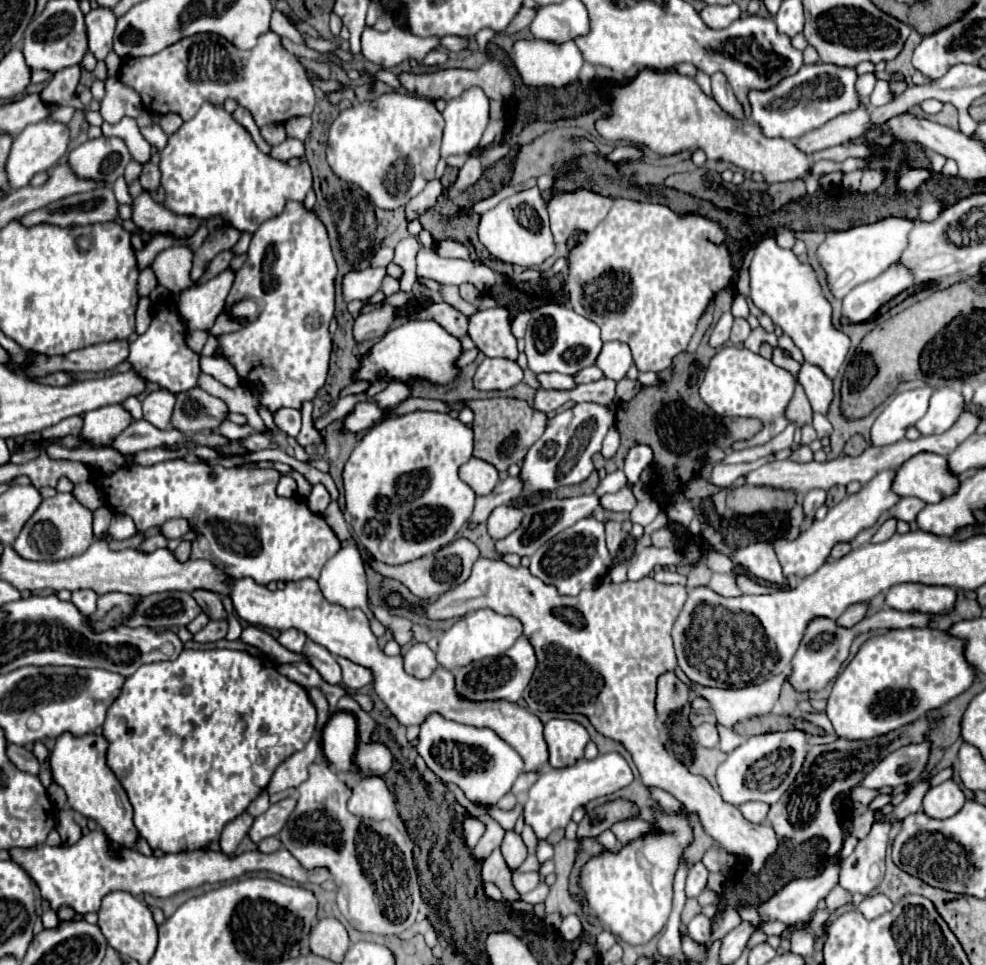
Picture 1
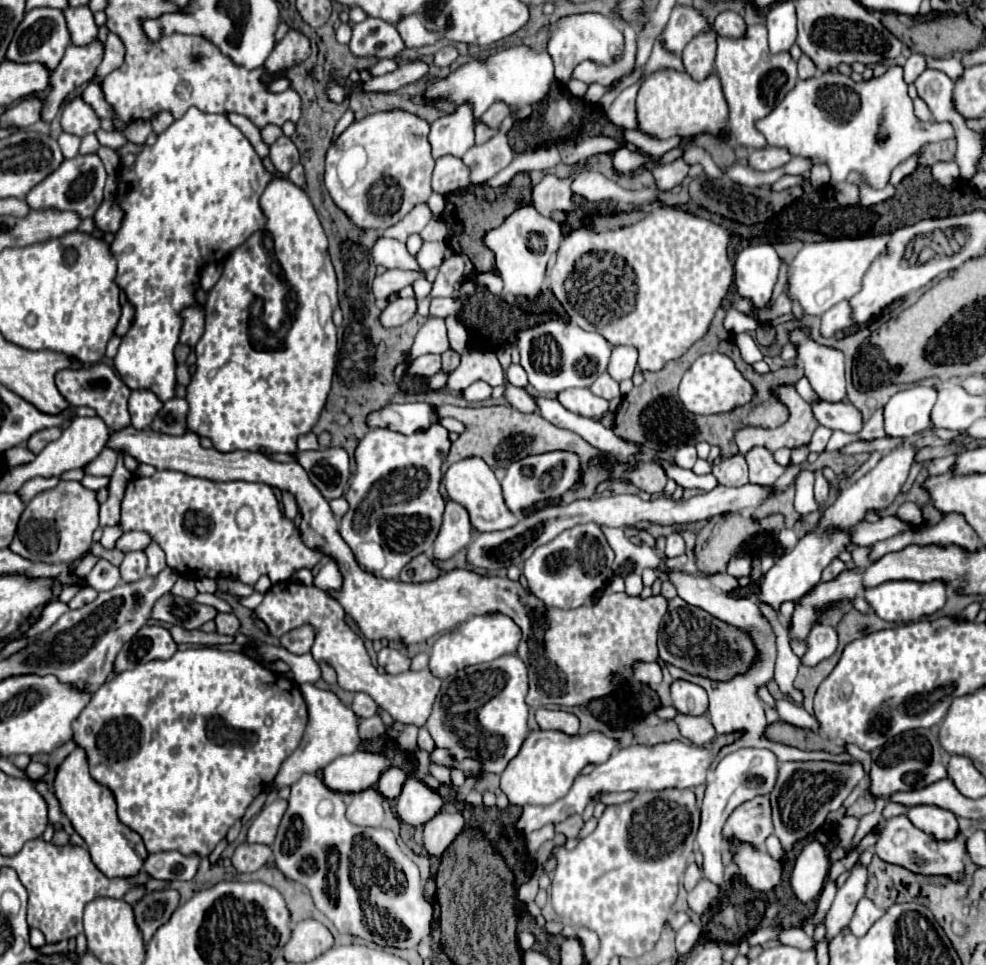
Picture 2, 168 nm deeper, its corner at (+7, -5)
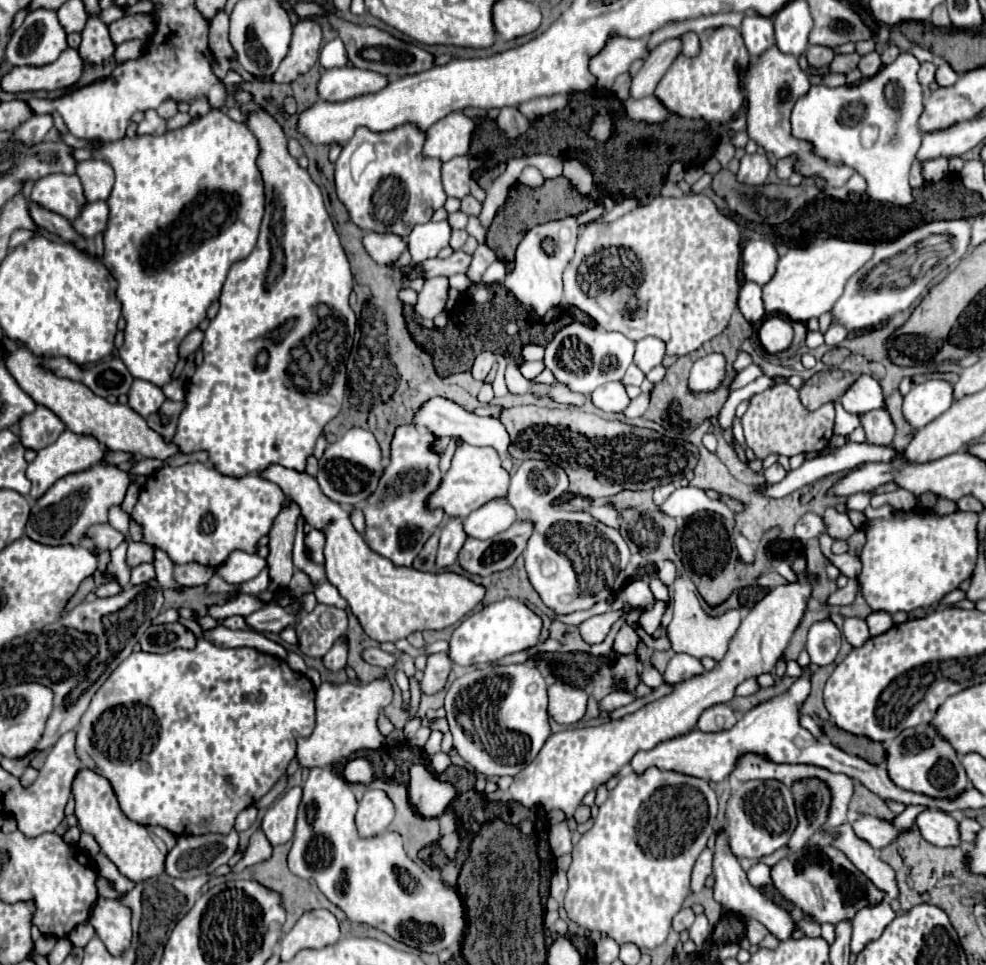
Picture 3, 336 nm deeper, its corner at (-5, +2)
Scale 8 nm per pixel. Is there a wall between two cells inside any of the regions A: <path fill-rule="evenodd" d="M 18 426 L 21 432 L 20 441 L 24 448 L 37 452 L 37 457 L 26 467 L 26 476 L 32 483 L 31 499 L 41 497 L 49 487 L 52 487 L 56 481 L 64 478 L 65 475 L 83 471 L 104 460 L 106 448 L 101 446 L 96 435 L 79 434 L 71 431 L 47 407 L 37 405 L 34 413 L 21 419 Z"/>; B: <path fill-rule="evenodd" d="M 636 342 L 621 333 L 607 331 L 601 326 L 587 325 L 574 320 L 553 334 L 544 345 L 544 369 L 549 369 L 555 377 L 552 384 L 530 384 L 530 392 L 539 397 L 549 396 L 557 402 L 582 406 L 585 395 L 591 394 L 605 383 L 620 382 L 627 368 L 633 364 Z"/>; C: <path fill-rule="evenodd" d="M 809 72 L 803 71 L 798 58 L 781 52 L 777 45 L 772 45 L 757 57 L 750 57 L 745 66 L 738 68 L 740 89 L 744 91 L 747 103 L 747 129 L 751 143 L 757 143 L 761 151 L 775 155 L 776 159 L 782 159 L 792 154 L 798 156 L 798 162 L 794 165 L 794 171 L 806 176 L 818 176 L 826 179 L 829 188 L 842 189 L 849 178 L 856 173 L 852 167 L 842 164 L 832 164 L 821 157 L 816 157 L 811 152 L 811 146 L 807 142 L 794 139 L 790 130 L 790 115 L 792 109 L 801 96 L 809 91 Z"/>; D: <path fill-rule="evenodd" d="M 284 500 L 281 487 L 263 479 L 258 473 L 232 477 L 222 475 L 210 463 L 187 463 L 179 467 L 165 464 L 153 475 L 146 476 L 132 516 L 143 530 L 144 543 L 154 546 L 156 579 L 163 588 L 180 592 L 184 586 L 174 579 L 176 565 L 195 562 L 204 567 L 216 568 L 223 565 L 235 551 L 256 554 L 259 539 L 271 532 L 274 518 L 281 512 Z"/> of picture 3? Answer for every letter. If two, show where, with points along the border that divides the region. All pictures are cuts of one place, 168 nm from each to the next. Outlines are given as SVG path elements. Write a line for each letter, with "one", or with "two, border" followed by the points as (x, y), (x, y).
A: two, border (65, 427), (52, 443), (36, 451)
B: two, border (555, 382), (558, 381), (570, 390), (579, 392), (584, 396)
C: one
D: two, border (154, 547), (162, 548), (176, 564)

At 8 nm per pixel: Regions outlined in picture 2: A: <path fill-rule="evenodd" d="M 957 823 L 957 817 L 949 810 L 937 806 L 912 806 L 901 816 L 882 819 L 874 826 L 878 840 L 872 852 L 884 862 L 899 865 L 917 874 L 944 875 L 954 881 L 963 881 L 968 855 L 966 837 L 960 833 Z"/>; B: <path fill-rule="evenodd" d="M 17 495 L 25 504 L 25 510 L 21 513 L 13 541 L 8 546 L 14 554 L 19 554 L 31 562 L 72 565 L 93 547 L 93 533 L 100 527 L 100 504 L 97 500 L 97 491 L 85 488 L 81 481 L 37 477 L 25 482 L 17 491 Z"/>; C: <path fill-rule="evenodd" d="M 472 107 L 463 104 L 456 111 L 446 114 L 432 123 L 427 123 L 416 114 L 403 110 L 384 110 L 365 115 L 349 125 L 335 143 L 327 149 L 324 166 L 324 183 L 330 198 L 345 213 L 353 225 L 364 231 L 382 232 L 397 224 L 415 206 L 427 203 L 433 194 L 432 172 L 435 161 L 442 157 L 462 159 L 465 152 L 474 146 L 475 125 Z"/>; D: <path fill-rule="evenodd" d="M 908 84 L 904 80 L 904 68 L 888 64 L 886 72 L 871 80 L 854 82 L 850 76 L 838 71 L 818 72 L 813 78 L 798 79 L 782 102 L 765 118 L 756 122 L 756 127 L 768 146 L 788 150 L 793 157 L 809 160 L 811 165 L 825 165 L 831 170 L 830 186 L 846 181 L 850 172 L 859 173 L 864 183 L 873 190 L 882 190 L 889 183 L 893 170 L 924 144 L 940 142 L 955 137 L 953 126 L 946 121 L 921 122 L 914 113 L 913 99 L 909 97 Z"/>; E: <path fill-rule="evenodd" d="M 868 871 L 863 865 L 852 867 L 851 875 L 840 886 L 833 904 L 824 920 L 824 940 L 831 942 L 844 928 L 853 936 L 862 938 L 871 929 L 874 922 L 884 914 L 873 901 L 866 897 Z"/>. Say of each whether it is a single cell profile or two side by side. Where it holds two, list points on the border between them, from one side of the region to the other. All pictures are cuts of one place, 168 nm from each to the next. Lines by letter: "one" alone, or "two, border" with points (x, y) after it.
A: two, border (905, 812), (906, 817), (916, 827), (929, 833), (937, 840), (948, 840), (959, 833)
B: two, border (59, 479), (52, 488), (43, 489), (25, 505)
C: two, border (430, 123), (426, 139), (430, 146), (431, 154), (435, 159)
D: one
E: two, border (865, 897), (856, 905), (848, 921), (848, 927)

